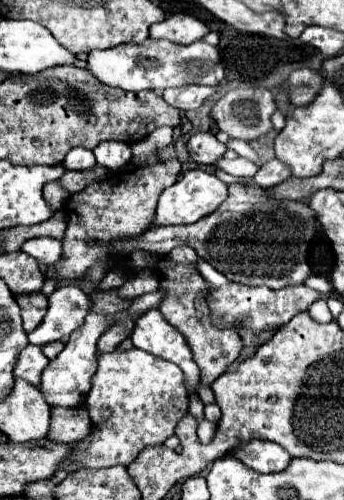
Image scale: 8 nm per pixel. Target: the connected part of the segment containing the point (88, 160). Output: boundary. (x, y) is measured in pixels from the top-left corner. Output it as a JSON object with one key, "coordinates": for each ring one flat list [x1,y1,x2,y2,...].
{"coordinates":[[71,149,63,161,63,167,69,169,69,171,85,171,85,169,93,169,97,163,95,163,95,157,93,157,93,151,89,149]]}

